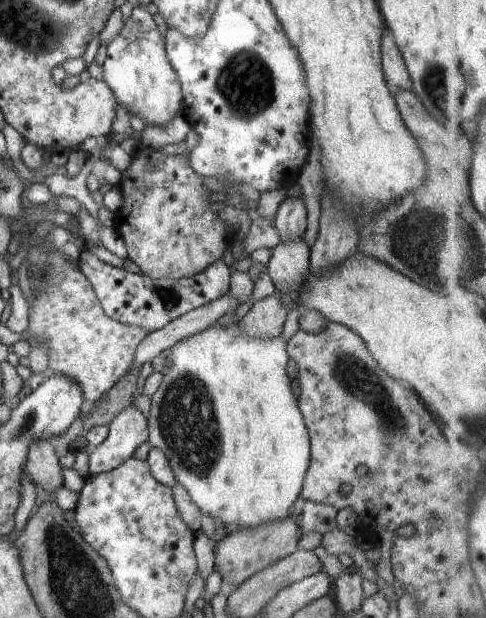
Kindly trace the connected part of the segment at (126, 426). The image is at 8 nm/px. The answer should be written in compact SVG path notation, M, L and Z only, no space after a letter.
M129 403L109 425L107 438L97 446L89 447L89 475L107 473L127 459L133 458L135 449L148 441L147 419L141 409Z

